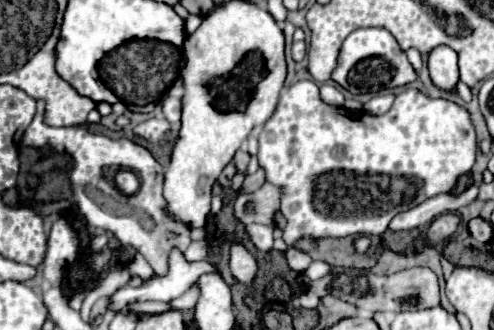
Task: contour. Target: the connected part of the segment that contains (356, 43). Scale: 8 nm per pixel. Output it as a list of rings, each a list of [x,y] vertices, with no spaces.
[[[360,28],[352,32],[338,56],[338,64],[332,72],[332,80],[336,80],[342,88],[350,90],[352,94],[364,94],[364,92],[378,92],[384,88],[394,88],[394,86],[404,86],[414,82],[418,76],[412,68],[412,64],[406,58],[406,52],[398,46],[396,38],[384,30],[384,28]]]

